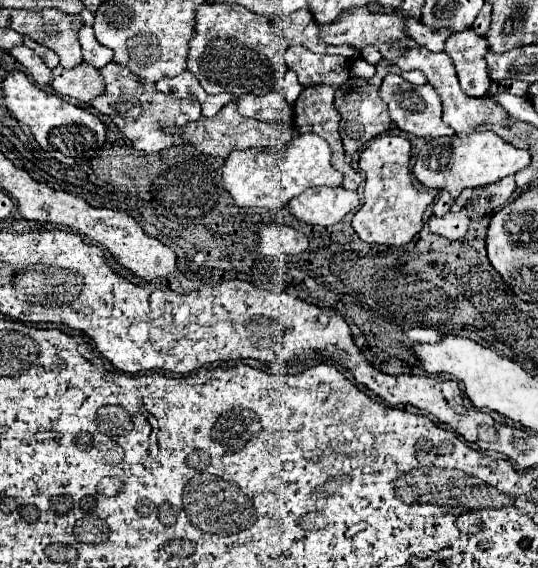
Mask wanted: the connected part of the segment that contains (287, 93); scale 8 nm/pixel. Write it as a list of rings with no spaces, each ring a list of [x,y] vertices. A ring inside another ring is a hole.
[[[289,70],[285,72],[285,76],[281,78],[281,84],[277,88],[283,92],[283,96],[289,104],[293,104],[297,100],[297,96],[301,94],[301,90],[303,90],[303,86],[295,80],[295,74],[291,74]]]

